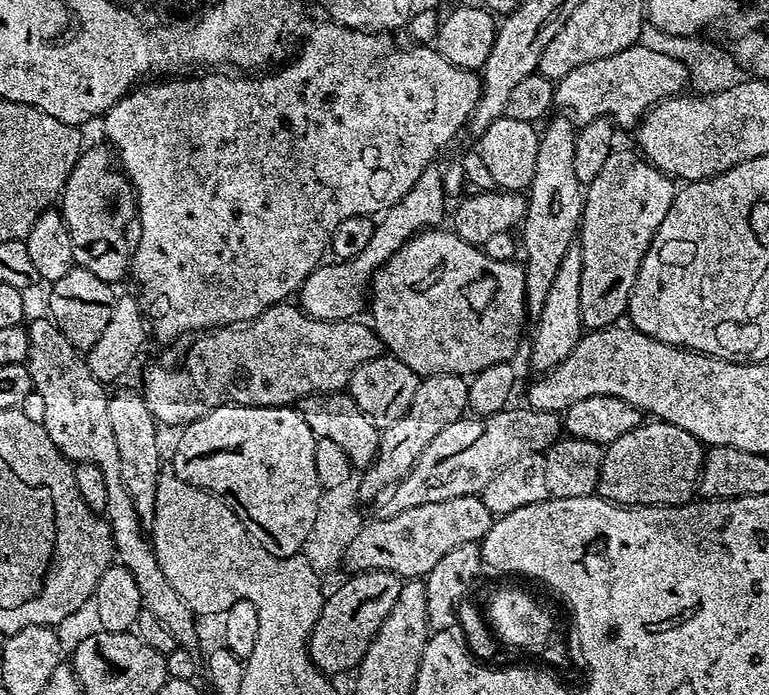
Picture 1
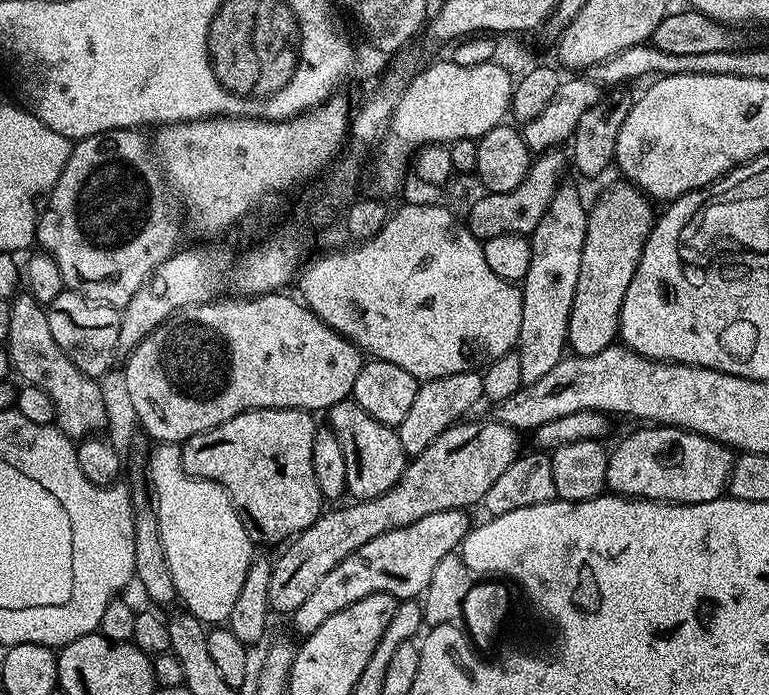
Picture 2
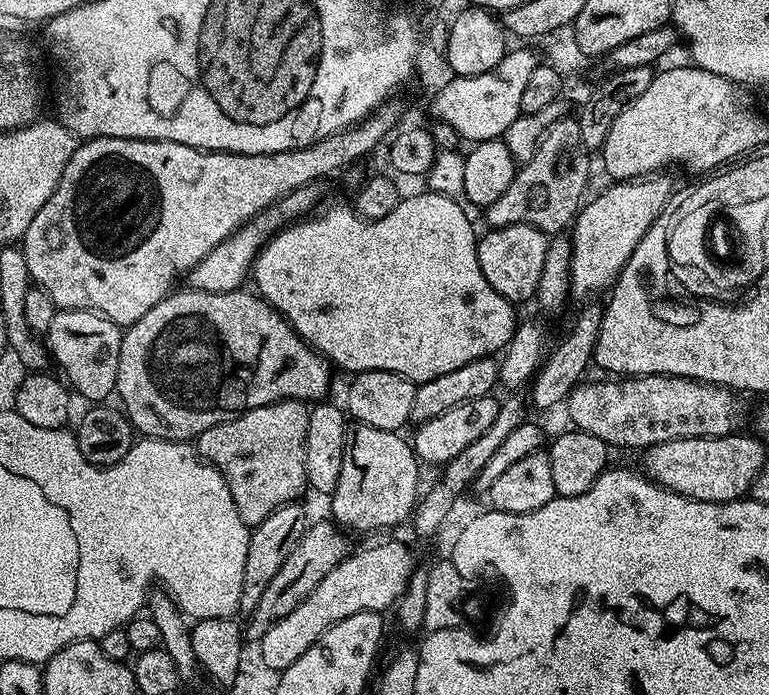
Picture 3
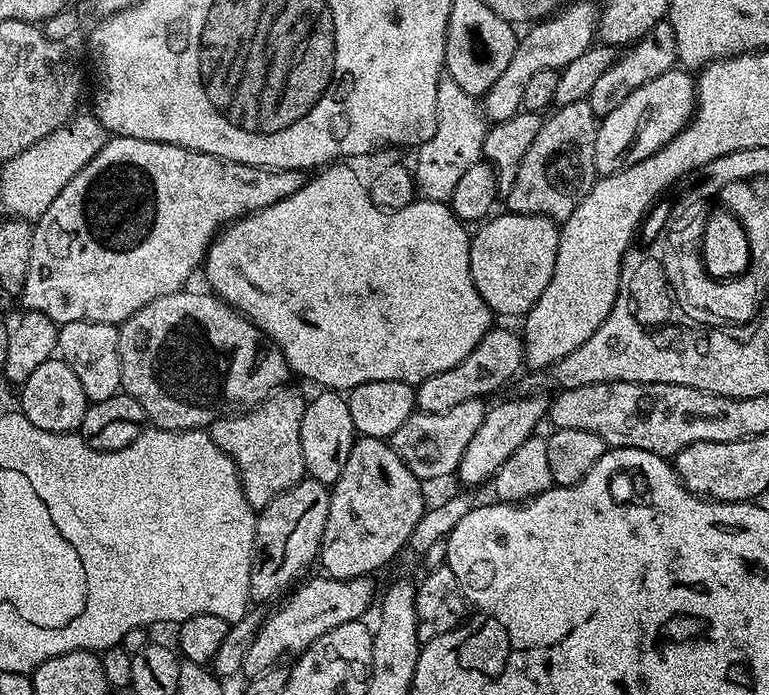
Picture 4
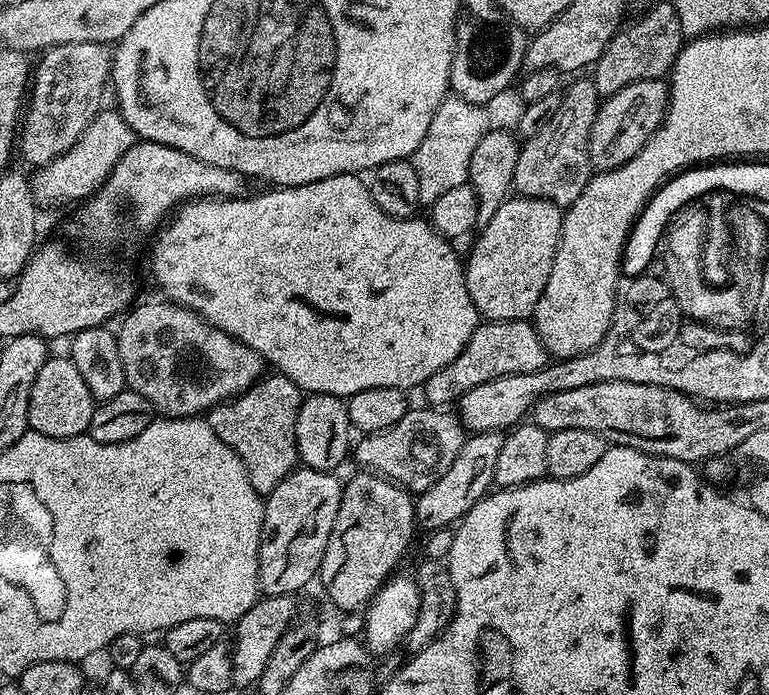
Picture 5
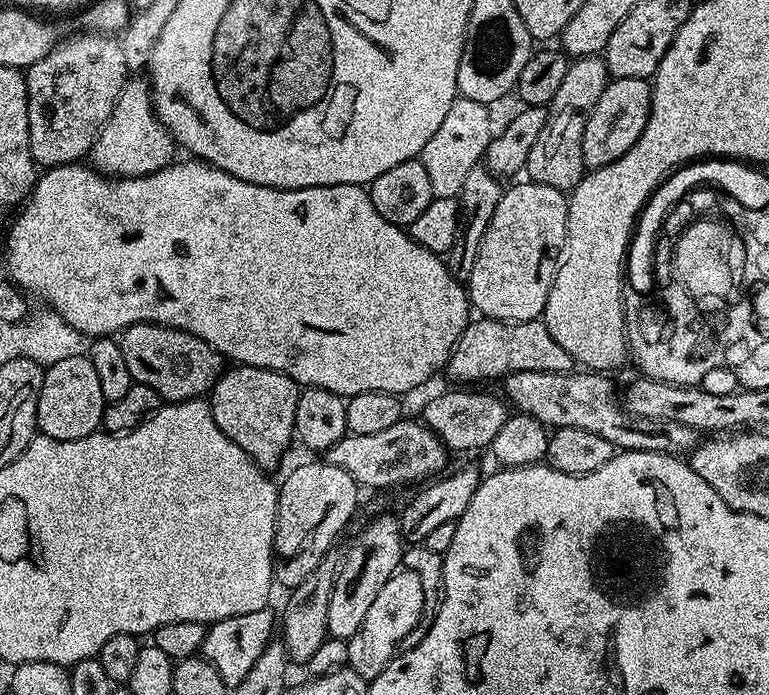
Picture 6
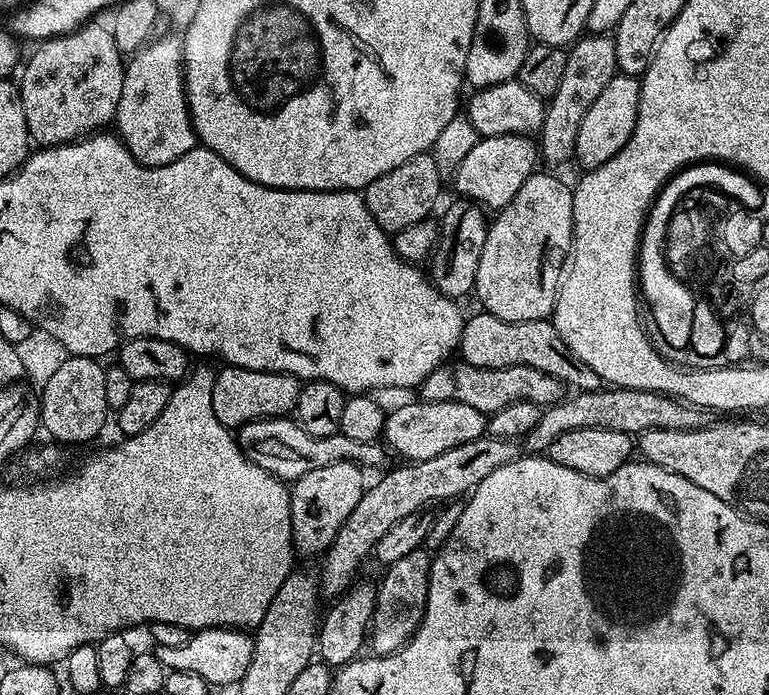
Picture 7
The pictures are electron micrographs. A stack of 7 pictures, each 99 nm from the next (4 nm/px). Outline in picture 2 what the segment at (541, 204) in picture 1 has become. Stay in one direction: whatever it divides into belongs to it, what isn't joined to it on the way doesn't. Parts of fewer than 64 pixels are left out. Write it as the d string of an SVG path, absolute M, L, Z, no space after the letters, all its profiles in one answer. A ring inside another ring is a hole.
M569 182L557 188L542 222L530 234L530 270L526 270L522 294L522 326L518 341L518 362L522 366L521 385L533 384L558 362L568 348L568 323L574 306L574 290L578 286L578 270L582 270L582 250L586 242L589 209L580 201L580 192Z

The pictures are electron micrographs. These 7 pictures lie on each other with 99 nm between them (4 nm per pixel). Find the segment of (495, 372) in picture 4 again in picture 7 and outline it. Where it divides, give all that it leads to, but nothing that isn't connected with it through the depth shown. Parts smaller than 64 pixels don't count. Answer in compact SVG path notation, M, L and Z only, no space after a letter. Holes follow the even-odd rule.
M483 310L477 313L477 316L469 315L465 319L460 335L458 356L463 363L487 368L534 366L534 370L546 370L546 374L558 378L576 392L595 392L601 387L600 376L594 374L594 370L590 370L590 366L586 366L566 342L562 342L558 330L548 320L506 322Z

